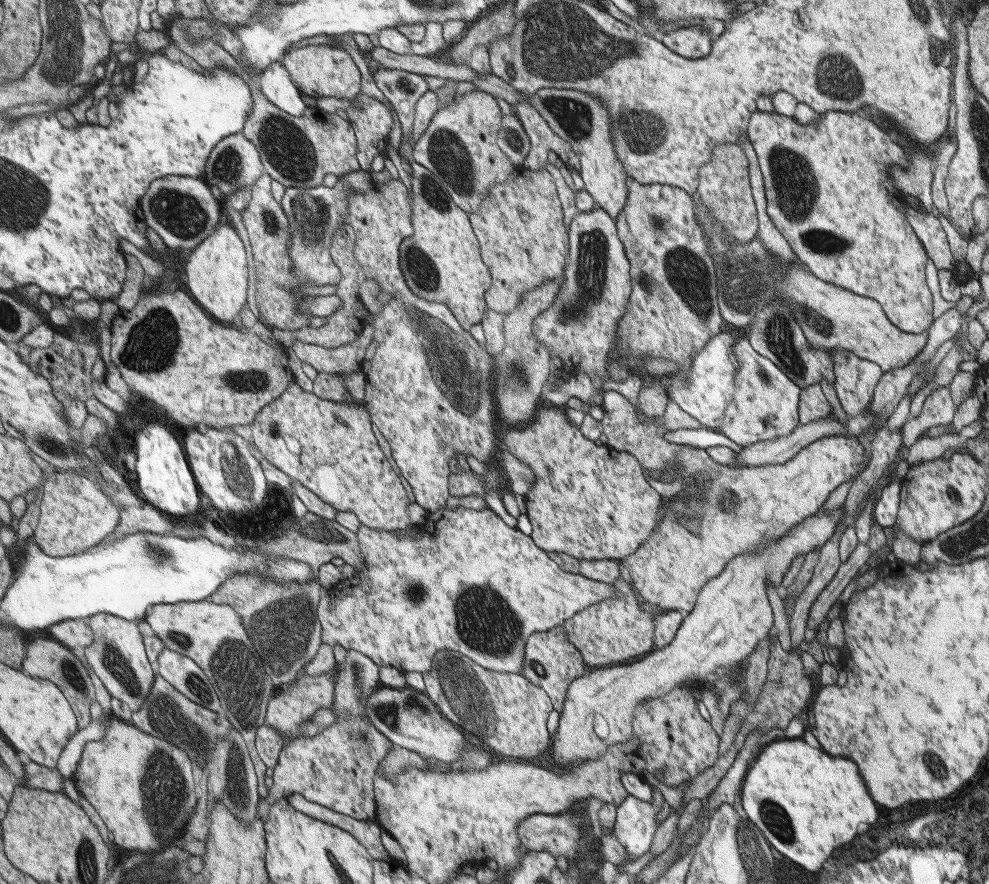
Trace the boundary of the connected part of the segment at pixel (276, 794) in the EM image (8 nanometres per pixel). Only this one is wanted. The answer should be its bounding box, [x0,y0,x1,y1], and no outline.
[258,650,394,821]

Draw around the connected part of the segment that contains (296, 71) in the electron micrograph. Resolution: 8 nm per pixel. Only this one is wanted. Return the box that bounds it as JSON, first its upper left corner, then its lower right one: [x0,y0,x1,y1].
[281,45,361,99]

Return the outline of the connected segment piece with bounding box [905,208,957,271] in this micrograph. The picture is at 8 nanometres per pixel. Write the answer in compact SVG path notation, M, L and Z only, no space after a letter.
M905 208L905 217L909 216L910 227L917 235L923 249L927 252L929 260L933 262L936 269L954 271L957 261L951 254L944 230L931 214L923 212L922 209L911 210Z

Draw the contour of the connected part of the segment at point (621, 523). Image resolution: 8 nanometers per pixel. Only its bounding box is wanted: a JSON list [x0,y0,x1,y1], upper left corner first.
[502,402,659,561]

